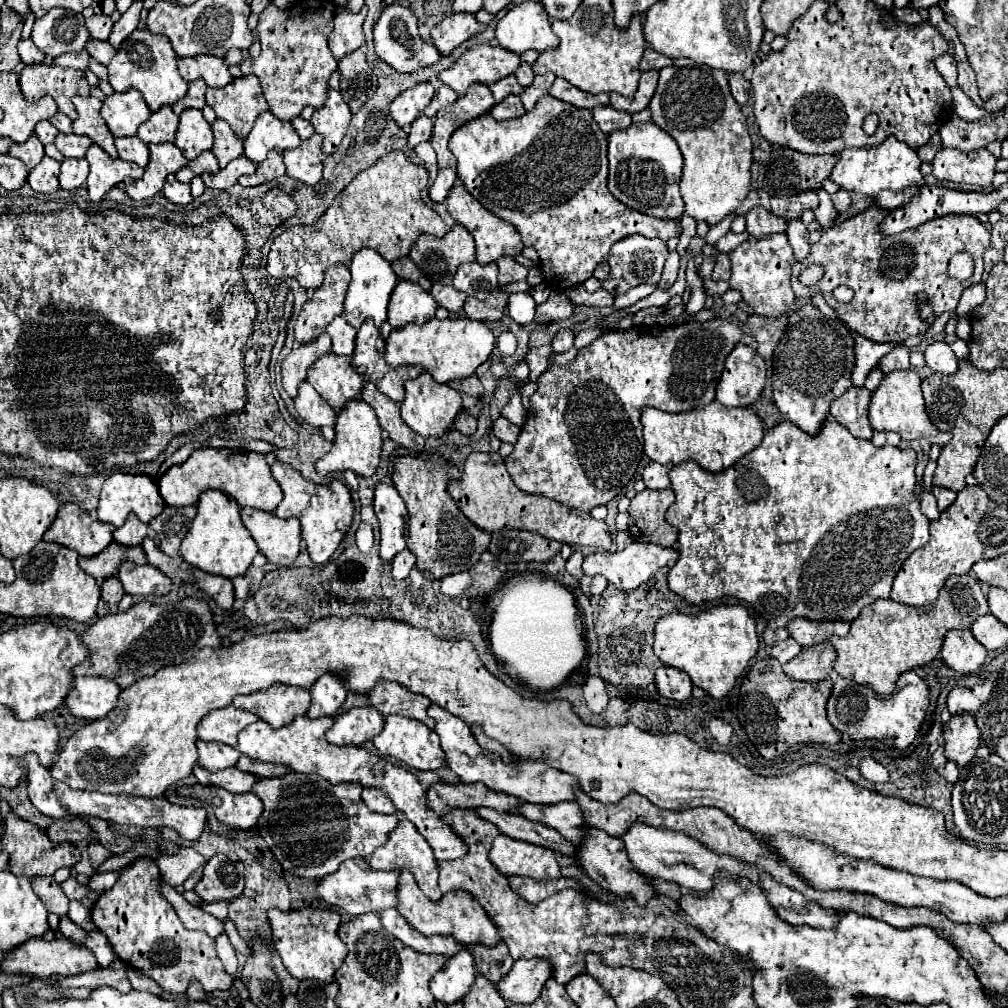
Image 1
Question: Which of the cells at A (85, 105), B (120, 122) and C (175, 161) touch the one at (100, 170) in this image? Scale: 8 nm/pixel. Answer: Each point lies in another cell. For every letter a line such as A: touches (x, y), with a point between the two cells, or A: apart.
A: touches (105, 151)
B: apart
C: touches (134, 178)

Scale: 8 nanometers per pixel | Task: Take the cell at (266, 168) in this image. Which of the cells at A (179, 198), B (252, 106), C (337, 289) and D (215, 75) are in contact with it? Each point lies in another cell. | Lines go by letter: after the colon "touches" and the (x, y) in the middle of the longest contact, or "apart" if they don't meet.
A: apart
B: apart
C: apart
D: apart

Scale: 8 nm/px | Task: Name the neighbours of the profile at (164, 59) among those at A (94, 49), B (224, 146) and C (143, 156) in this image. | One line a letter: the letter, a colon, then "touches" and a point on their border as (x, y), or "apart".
A: touches (112, 57)
B: apart
C: apart

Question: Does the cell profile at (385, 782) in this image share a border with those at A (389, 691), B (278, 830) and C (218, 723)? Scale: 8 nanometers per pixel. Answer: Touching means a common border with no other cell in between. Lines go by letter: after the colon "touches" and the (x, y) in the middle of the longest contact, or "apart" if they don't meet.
A: apart
B: touches (339, 782)
C: touches (241, 730)

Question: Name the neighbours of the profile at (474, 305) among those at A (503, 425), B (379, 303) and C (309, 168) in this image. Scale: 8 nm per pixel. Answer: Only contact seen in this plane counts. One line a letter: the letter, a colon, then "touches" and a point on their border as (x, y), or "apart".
A: apart
B: apart
C: apart

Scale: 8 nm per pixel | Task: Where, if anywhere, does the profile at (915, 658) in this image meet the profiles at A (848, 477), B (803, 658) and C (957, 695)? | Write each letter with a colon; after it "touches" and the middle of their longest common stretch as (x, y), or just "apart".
A: touches (867, 605)
B: touches (836, 654)
C: apart

